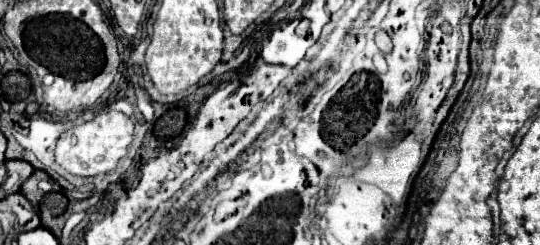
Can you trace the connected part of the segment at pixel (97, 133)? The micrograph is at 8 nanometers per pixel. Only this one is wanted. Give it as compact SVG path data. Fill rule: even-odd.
M120 111L100 113L92 121L76 125L60 135L60 139L56 143L56 151L54 151L56 163L62 169L66 169L68 173L82 175L82 177L108 173L126 155L128 145L132 141L132 133L134 133L134 123L128 115L124 115Z

